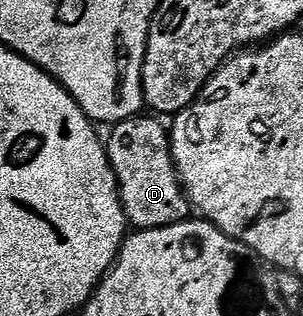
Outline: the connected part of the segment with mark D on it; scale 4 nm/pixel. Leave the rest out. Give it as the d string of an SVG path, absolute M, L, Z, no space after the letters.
M138 116L116 123L107 134L105 155L117 177L117 190L125 209L125 220L139 230L163 228L179 224L190 217L189 198L181 186L177 166L173 162L171 134L160 117Z

